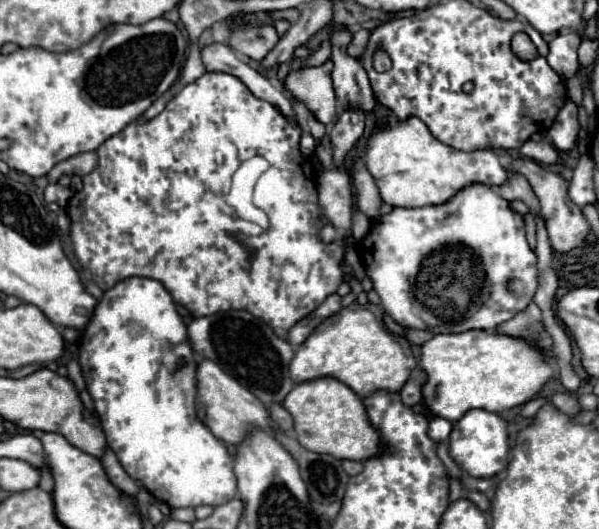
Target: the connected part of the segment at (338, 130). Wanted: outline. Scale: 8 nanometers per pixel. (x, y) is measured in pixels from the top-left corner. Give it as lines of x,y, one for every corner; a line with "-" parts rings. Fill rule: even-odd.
343,110
335,120
329,132
329,140
333,146
333,166
343,168
349,150
363,136
365,130
365,112
363,110

